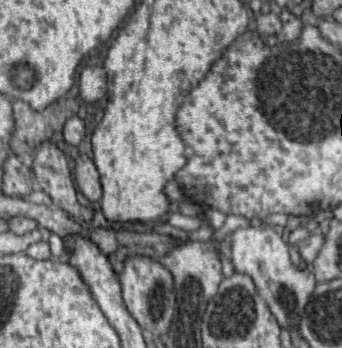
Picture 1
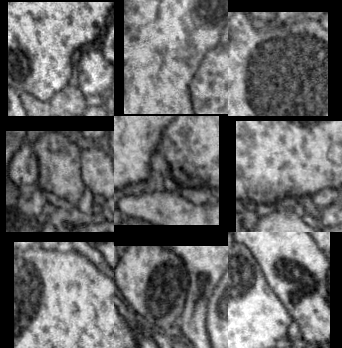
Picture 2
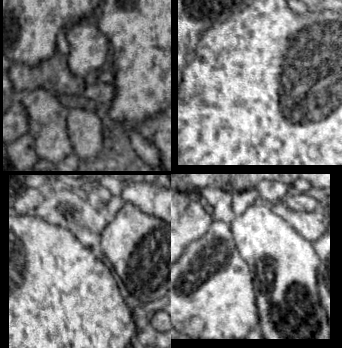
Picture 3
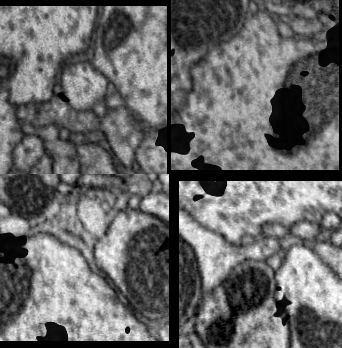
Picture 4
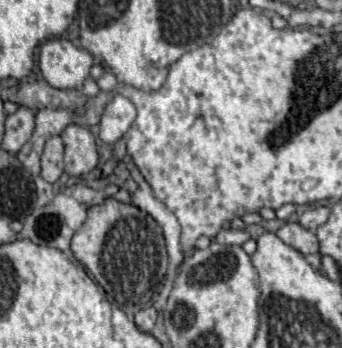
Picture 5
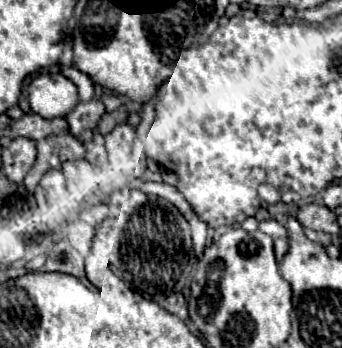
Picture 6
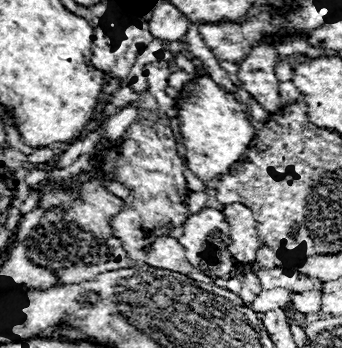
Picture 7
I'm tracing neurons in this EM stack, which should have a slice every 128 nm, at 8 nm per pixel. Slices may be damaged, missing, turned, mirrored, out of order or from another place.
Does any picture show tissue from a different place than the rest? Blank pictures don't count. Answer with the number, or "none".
7

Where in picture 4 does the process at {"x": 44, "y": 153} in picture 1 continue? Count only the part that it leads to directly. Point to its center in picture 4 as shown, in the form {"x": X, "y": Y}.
{"x": 66, "y": 162}

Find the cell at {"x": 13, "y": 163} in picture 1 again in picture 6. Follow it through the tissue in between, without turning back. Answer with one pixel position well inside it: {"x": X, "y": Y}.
{"x": 19, "y": 157}

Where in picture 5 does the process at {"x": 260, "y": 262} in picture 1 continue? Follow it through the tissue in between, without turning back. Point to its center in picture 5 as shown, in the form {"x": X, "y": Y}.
{"x": 303, "y": 337}

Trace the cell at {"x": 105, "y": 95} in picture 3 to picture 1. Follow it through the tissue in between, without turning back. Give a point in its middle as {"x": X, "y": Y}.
{"x": 75, "y": 131}

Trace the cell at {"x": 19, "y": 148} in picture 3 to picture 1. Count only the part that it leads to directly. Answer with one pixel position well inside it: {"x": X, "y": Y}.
{"x": 19, "y": 225}

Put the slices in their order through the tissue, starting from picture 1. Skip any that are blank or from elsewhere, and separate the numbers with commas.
1, 2, 3, 4, 5, 6

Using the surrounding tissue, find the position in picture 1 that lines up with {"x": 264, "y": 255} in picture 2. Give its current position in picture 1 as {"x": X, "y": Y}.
{"x": 263, "y": 283}

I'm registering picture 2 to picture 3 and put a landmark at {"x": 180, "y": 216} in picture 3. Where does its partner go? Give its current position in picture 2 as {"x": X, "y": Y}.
{"x": 199, "y": 217}

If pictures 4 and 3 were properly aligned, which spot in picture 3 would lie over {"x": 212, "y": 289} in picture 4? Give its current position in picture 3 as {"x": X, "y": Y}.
{"x": 176, "y": 251}

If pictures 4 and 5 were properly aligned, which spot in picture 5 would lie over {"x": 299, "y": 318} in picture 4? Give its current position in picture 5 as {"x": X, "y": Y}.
{"x": 265, "y": 298}

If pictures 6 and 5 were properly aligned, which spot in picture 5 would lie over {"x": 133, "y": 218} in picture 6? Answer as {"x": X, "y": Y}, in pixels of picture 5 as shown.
{"x": 112, "y": 219}

